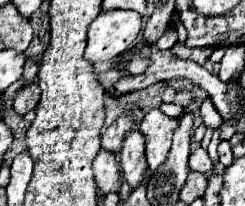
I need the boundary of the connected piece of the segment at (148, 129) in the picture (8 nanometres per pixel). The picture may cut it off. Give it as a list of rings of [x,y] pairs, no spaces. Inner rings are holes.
[[[159,109],[149,111],[139,123],[139,131],[145,137],[145,157],[151,171],[155,171],[167,159],[175,127],[177,119],[163,115]]]

